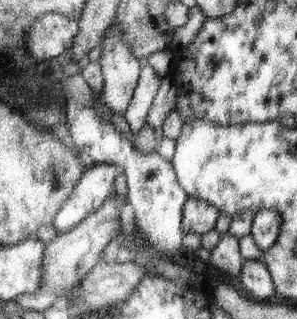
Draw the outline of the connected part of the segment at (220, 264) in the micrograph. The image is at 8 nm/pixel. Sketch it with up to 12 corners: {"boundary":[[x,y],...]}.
{"boundary":[[227,232],[208,263],[240,278],[245,261],[240,239]]}

